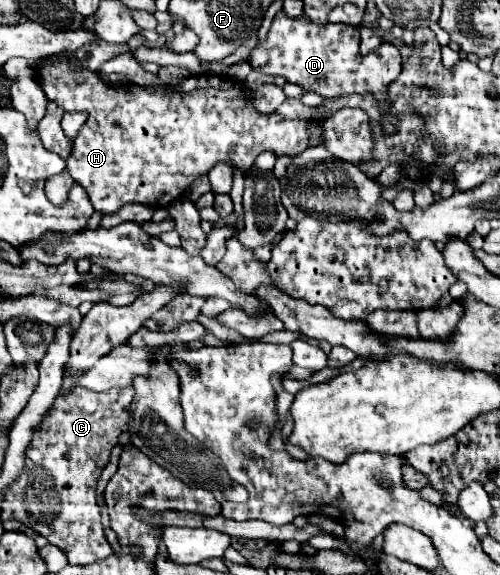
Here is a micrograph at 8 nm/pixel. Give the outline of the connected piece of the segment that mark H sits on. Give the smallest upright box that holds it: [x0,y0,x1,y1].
[35,57,375,215]

